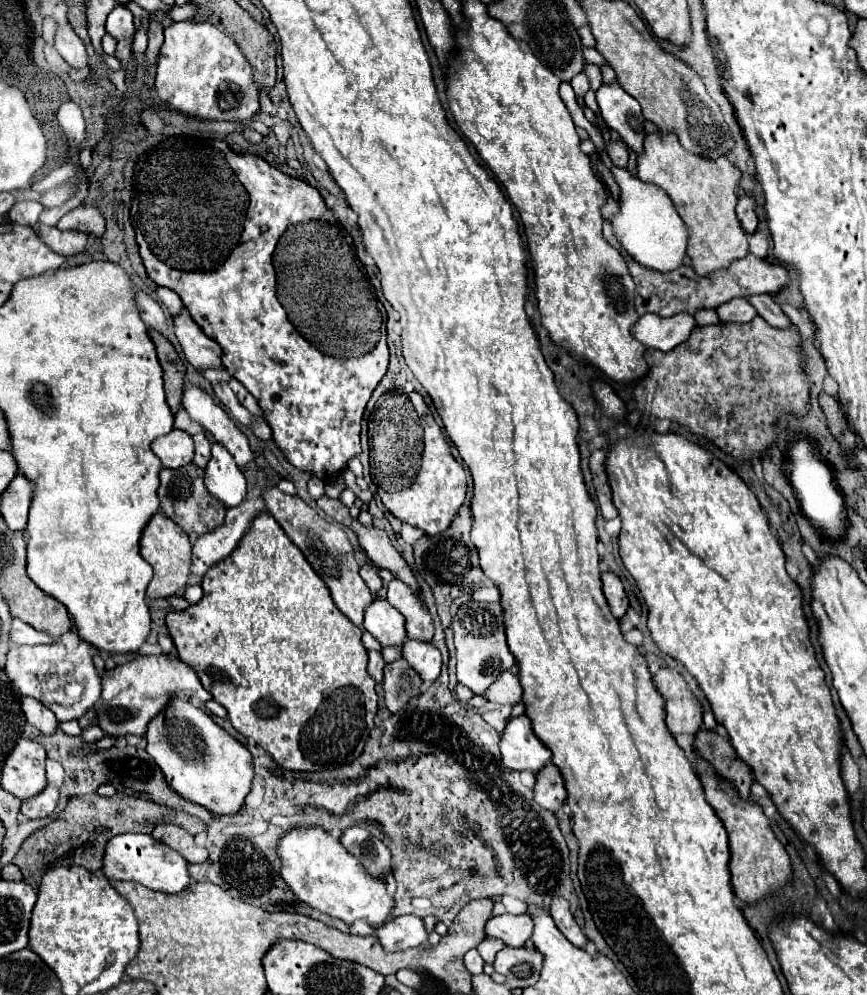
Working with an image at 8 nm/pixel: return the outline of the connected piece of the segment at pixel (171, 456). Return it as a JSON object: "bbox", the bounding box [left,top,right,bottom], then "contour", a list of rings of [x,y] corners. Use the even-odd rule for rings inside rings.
{"bbox":[151,430,193,468],"contour":[[[173,430],[153,440],[151,450],[159,456],[165,468],[181,468],[193,460],[193,438],[183,430]]]}

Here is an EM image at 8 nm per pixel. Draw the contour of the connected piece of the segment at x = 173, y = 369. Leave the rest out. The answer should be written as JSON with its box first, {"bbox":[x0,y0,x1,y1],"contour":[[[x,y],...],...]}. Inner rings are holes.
{"bbox":[149,330,185,412],"contour":[[[149,330],[149,336],[153,344],[157,346],[157,358],[163,368],[163,380],[165,380],[165,394],[167,394],[167,404],[171,406],[173,412],[181,406],[181,392],[185,384],[185,366],[179,362],[179,356],[173,348],[173,344],[159,332]]]}

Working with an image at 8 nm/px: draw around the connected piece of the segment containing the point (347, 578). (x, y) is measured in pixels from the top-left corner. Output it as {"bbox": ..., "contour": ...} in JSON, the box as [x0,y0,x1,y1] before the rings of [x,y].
{"bbox":[263,486,373,628],"contour":[[[277,486],[265,488],[263,490],[263,500],[265,500],[265,506],[271,512],[271,516],[277,518],[277,522],[281,524],[281,528],[285,530],[285,534],[293,540],[295,546],[301,548],[301,552],[305,554],[305,558],[309,560],[309,564],[313,566],[313,570],[327,584],[327,588],[331,590],[331,596],[333,596],[337,608],[355,626],[361,628],[363,626],[363,614],[365,614],[367,606],[373,602],[373,598],[371,598],[371,592],[369,592],[367,584],[359,576],[359,562],[355,558],[353,546],[349,544],[345,532],[337,524],[323,520],[299,496],[289,496],[289,494],[281,492]]]}

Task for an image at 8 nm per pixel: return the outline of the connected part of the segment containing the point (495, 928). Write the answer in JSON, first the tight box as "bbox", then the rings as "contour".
{"bbox":[485,914,533,948],"contour":[[[503,914],[503,916],[493,916],[487,922],[485,928],[487,938],[497,938],[503,940],[505,946],[511,948],[521,948],[533,934],[533,920],[529,914],[513,916],[513,914]]]}

